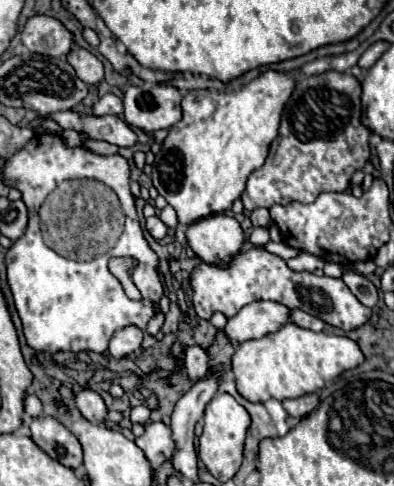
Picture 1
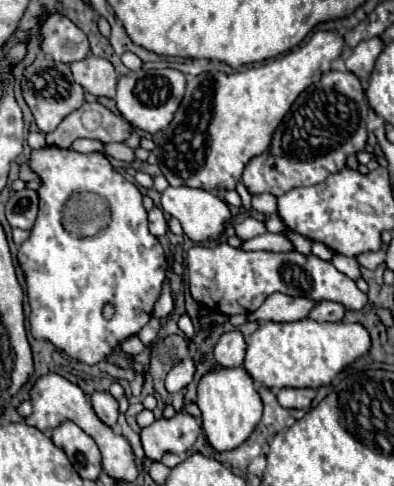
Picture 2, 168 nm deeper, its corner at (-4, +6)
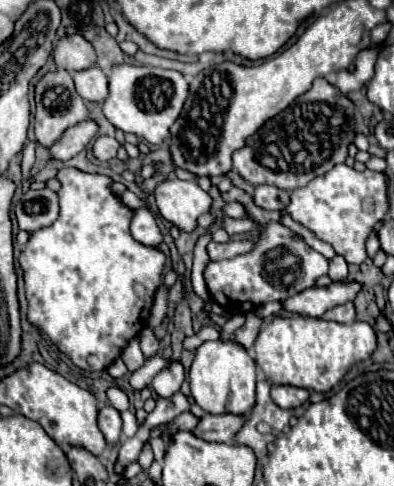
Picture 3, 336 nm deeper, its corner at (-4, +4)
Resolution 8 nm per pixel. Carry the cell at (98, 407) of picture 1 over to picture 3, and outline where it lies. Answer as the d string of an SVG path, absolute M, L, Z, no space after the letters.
M106 405L106 407L100 409L100 413L98 413L98 425L100 425L100 431L104 433L108 445L114 445L114 443L120 441L122 419L120 419L120 413L112 405Z

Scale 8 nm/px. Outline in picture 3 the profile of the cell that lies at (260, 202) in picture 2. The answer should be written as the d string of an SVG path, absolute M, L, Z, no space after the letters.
M258 185L254 191L254 201L268 211L282 211L290 203L290 191L274 185Z

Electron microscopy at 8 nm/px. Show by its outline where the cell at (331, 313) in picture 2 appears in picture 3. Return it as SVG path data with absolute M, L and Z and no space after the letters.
M346 303L346 305L338 305L330 311L326 311L322 315L326 321L338 321L338 323L352 323L356 319L356 309L354 303Z

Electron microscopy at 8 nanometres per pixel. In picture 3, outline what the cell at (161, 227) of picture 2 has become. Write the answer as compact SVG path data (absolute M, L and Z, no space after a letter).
M140 207L134 211L132 223L130 223L130 233L138 243L142 243L146 247L158 247L162 243L162 233L156 225L156 219L146 207Z

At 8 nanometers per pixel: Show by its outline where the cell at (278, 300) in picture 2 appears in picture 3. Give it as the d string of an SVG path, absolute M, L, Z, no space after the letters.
M332 281L328 287L310 287L286 301L284 309L308 317L322 317L328 309L354 301L354 297L362 291L358 281Z

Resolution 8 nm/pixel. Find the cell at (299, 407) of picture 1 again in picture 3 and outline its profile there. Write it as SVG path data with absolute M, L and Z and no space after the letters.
M272 385L270 397L278 407L292 409L292 407L300 407L302 403L308 401L308 391L300 389L300 387L292 387L292 385Z

